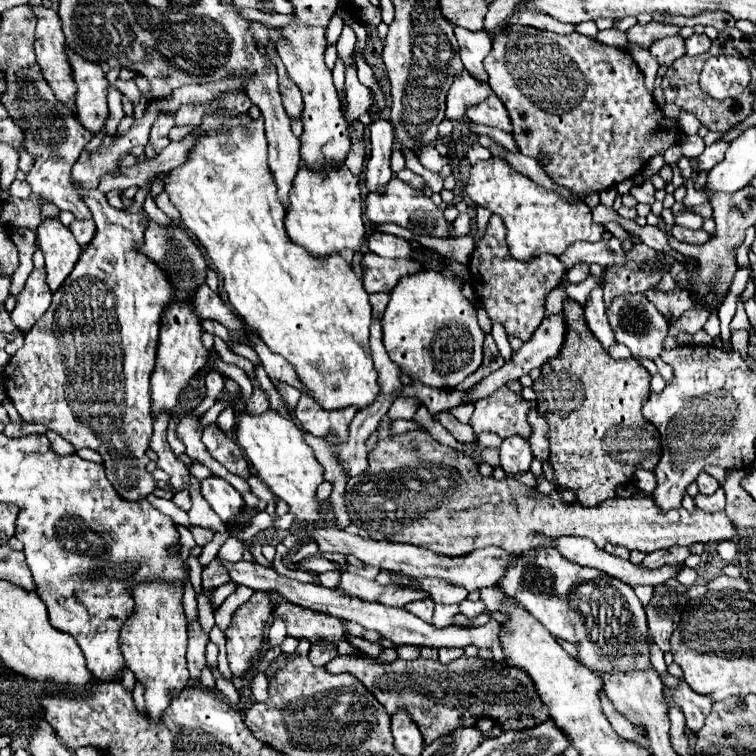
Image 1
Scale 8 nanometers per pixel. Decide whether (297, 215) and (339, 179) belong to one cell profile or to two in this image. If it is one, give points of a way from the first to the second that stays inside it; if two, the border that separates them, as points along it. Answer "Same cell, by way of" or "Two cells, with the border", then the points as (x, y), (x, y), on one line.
Same cell, by way of (306, 219), (337, 215)

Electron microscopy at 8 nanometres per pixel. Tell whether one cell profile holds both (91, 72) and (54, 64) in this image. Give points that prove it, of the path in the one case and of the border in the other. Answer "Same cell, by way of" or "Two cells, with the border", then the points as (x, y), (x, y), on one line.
Two cells, with the border (66, 44), (64, 50), (65, 57), (68, 59), (69, 62), (70, 78), (73, 80), (74, 86), (76, 87), (76, 97), (74, 98), (75, 105)

